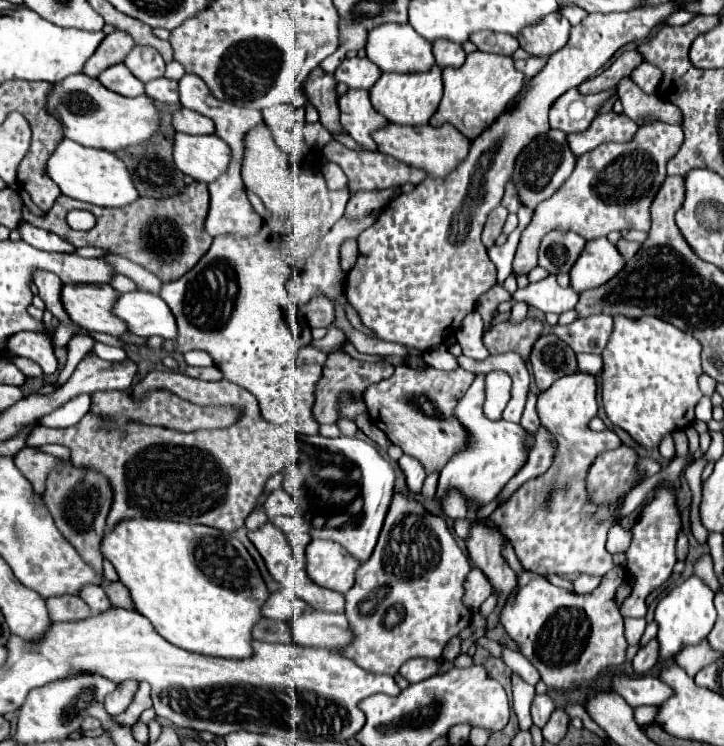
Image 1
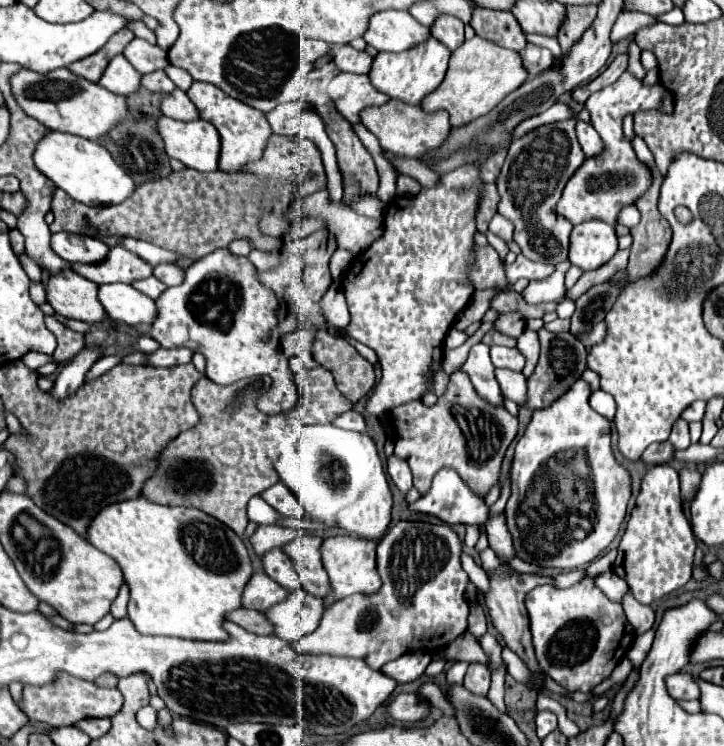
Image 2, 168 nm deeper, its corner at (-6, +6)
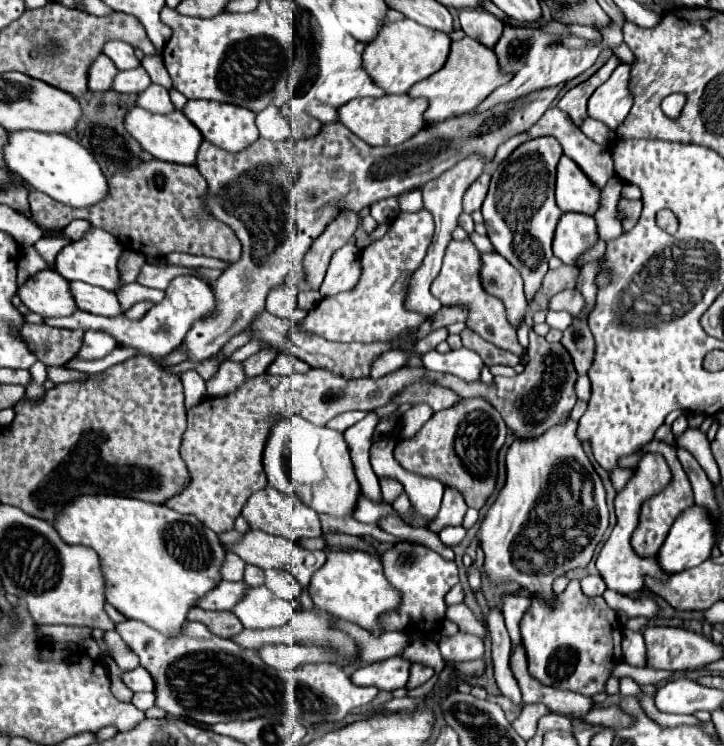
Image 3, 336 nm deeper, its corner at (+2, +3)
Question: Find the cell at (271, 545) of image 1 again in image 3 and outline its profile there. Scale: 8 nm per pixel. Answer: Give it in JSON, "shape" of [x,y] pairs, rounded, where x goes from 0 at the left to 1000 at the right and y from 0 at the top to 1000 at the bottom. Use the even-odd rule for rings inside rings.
{"shape":[[[367,764],[367,788],[376,791],[381,799],[392,802],[392,804],[412,804],[414,802],[414,780],[401,769],[401,767],[392,767],[392,764]]]}

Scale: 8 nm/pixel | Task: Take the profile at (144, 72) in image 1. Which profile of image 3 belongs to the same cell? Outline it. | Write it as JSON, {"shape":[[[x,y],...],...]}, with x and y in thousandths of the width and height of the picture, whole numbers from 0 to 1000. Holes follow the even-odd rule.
{"shape":[[[149,54],[141,64],[141,72],[152,75],[163,94],[180,94],[193,88],[193,83],[185,75],[185,64],[169,54]]]}

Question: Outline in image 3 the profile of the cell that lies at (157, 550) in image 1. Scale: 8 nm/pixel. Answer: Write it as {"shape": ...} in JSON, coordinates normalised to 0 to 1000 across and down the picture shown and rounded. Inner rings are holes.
{"shape":[[[116,662],[88,676],[88,681],[77,689],[75,708],[91,729],[110,729],[133,737],[144,772],[146,807],[152,807],[171,826],[202,834],[204,839],[232,853],[249,850],[257,834],[257,823],[268,807],[304,780],[304,759],[312,740],[301,718],[268,692],[251,692],[229,678],[196,673],[188,668]]]}

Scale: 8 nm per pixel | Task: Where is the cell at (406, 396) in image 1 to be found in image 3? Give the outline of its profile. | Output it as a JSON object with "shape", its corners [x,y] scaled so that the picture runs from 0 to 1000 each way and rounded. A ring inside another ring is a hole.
{"shape":[[[646,534],[619,550],[602,552],[572,587],[550,592],[544,611],[561,630],[630,654],[649,681],[663,684],[685,654],[682,614],[688,641],[688,606],[696,598],[696,590],[699,568],[685,547],[669,534]]]}

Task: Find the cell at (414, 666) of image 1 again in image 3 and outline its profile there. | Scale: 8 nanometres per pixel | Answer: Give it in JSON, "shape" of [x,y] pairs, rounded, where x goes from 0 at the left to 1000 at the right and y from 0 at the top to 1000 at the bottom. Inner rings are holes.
{"shape":[[[544,879],[544,882],[522,885],[517,890],[494,893],[483,903],[483,912],[494,920],[517,920],[522,925],[539,928],[539,925],[561,920],[564,901],[566,901],[566,887],[552,879]]]}

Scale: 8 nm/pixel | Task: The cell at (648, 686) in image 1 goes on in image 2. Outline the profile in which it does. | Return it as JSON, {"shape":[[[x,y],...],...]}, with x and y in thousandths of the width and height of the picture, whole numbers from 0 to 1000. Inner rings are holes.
{"shape":[[[953,902],[923,905],[920,924],[928,937],[964,937],[967,934],[967,924]]]}

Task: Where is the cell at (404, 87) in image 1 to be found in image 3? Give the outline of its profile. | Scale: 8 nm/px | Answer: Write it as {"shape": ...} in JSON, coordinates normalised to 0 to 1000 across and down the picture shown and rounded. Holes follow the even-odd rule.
{"shape":[[[558,24],[552,29],[533,32],[525,48],[519,48],[514,59],[506,59],[500,83],[503,94],[525,118],[530,118],[533,126],[561,126],[569,113],[586,107],[588,102],[605,97],[613,88],[619,67],[622,67],[619,46],[586,38],[583,32]]]}

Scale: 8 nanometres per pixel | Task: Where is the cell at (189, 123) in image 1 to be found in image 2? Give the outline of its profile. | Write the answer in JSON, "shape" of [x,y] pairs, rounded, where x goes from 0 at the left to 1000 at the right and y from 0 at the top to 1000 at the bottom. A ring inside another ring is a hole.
{"shape":[[[243,119],[240,125],[235,125],[224,141],[221,141],[224,151],[229,157],[238,157],[238,160],[249,160],[249,162],[271,162],[276,160],[276,151],[273,146],[265,141],[262,130],[251,122],[251,119]]]}

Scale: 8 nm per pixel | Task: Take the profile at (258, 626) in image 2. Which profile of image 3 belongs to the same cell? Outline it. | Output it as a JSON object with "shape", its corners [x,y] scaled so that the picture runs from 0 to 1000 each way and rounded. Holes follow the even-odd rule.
{"shape":[[[265,815],[265,820],[260,820],[260,831],[282,834],[282,839],[290,839],[293,850],[301,850],[309,855],[331,850],[337,842],[334,834],[320,820],[287,820],[276,815]]]}

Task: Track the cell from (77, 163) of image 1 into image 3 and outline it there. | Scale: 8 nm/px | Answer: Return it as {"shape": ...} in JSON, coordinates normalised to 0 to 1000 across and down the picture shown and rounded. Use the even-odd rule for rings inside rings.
{"shape":[[[14,174],[11,190],[6,196],[6,217],[17,231],[22,231],[30,241],[36,241],[44,252],[99,279],[122,279],[138,271],[149,257],[149,244],[135,217],[127,212],[122,201],[116,201],[105,188],[94,185],[91,180]]]}

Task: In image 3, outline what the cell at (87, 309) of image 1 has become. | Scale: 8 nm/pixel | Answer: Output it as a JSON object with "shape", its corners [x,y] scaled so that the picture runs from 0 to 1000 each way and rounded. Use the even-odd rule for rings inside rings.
{"shape":[[[58,362],[41,370],[30,383],[25,383],[22,394],[41,418],[55,421],[58,426],[97,424],[105,416],[94,375],[88,375],[77,362]]]}

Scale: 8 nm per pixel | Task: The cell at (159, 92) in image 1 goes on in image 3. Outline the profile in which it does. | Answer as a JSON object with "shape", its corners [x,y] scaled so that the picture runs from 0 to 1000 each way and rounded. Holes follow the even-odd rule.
{"shape":[[[193,88],[185,94],[174,94],[174,97],[163,97],[157,110],[155,110],[155,121],[160,123],[196,123],[199,118],[204,118],[210,113],[204,97]]]}

